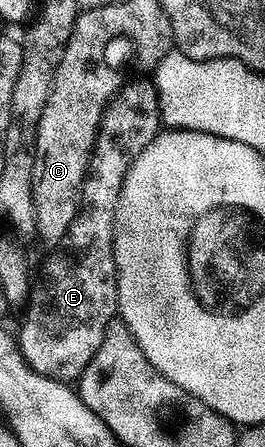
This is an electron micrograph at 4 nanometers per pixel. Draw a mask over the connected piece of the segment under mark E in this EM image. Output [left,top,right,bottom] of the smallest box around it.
[18,80,161,382]

